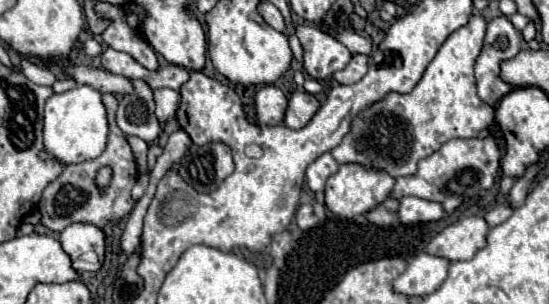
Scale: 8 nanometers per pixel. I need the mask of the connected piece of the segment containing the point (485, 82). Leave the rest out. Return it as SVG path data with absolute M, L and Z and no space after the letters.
M496 17L488 23L484 47L474 65L478 95L484 103L496 105L508 91L514 89L498 77L498 65L510 57L516 57L522 45L522 33L514 29L508 17Z

